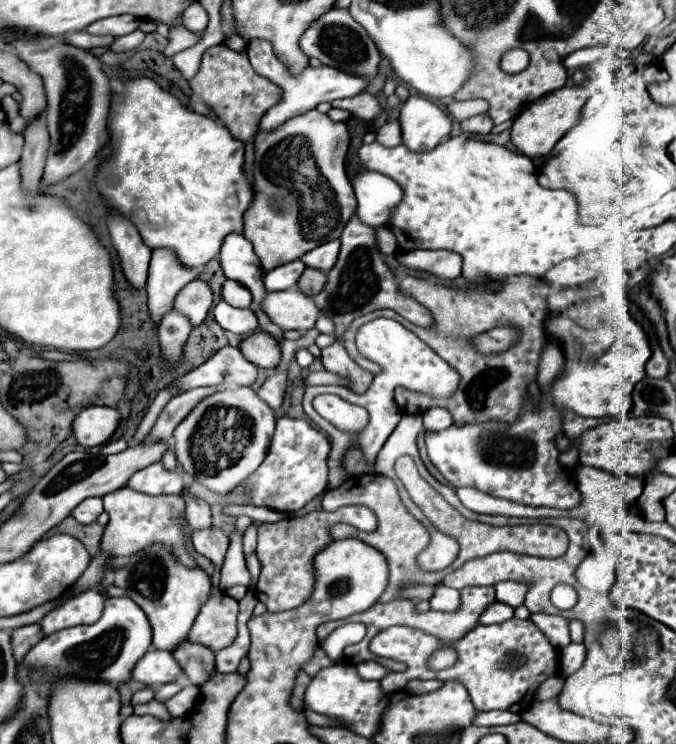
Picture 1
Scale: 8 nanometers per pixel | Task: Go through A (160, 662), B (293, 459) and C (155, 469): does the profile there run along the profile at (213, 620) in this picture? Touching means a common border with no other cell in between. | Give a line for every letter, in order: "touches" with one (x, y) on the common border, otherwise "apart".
A: apart
B: apart
C: apart

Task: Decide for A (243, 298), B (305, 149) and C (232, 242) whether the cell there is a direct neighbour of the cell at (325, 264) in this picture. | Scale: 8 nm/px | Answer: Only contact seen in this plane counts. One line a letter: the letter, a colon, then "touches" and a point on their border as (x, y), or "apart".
A: apart
B: touches (317, 246)
C: apart

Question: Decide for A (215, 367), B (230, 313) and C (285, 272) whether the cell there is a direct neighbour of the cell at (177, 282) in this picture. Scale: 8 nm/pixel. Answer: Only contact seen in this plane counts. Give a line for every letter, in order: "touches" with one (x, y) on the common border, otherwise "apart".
A: apart
B: apart
C: apart

